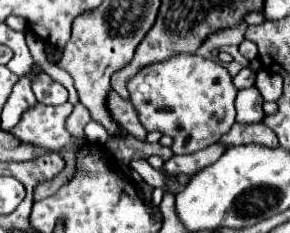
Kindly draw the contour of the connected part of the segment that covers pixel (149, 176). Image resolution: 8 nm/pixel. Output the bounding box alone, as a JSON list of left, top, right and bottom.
[131,160,165,188]

